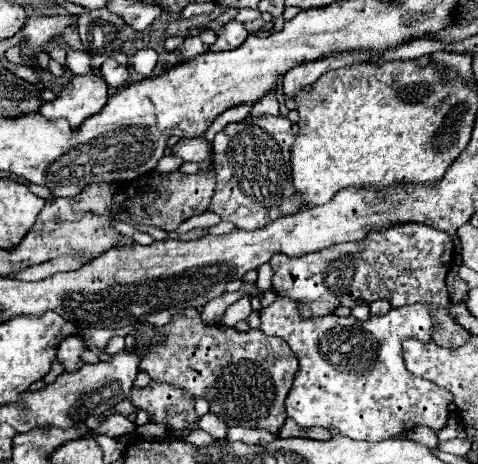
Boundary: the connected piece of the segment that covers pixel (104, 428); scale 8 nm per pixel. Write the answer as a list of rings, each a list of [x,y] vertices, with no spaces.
[[[116,413],[116,415],[104,417],[100,429],[90,431],[90,435],[94,435],[94,433],[106,433],[108,437],[118,437],[118,435],[126,435],[126,433],[134,433],[134,431],[136,431],[136,425],[132,421],[128,421],[128,417]]]

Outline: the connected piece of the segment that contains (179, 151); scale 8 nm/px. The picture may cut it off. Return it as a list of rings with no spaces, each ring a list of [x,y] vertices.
[[[196,137],[196,139],[180,139],[174,147],[172,147],[172,155],[180,157],[182,161],[204,161],[210,159],[210,147],[206,143],[204,137]]]

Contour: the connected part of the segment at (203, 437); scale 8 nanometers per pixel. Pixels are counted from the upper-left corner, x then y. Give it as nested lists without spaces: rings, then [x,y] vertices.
[[[198,429],[198,431],[190,433],[188,437],[184,437],[184,441],[194,443],[194,445],[198,445],[198,447],[208,447],[208,445],[218,443],[218,439],[214,439],[210,433],[206,433],[206,431],[202,431],[202,429]]]

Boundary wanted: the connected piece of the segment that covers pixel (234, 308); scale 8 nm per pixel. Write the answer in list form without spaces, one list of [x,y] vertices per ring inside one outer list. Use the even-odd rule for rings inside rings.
[[[244,293],[244,297],[240,297],[234,305],[230,305],[222,317],[222,325],[226,327],[234,327],[238,321],[248,319],[248,315],[252,313],[252,305],[250,305],[250,293]]]

